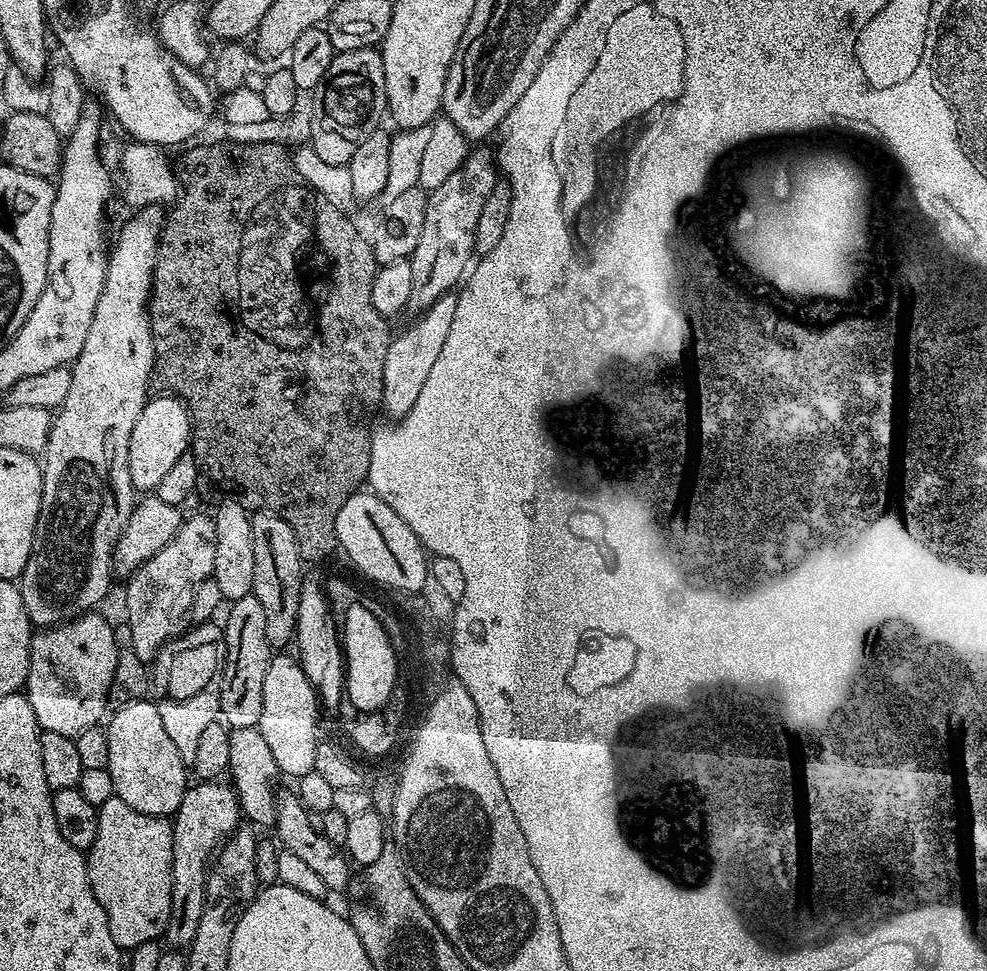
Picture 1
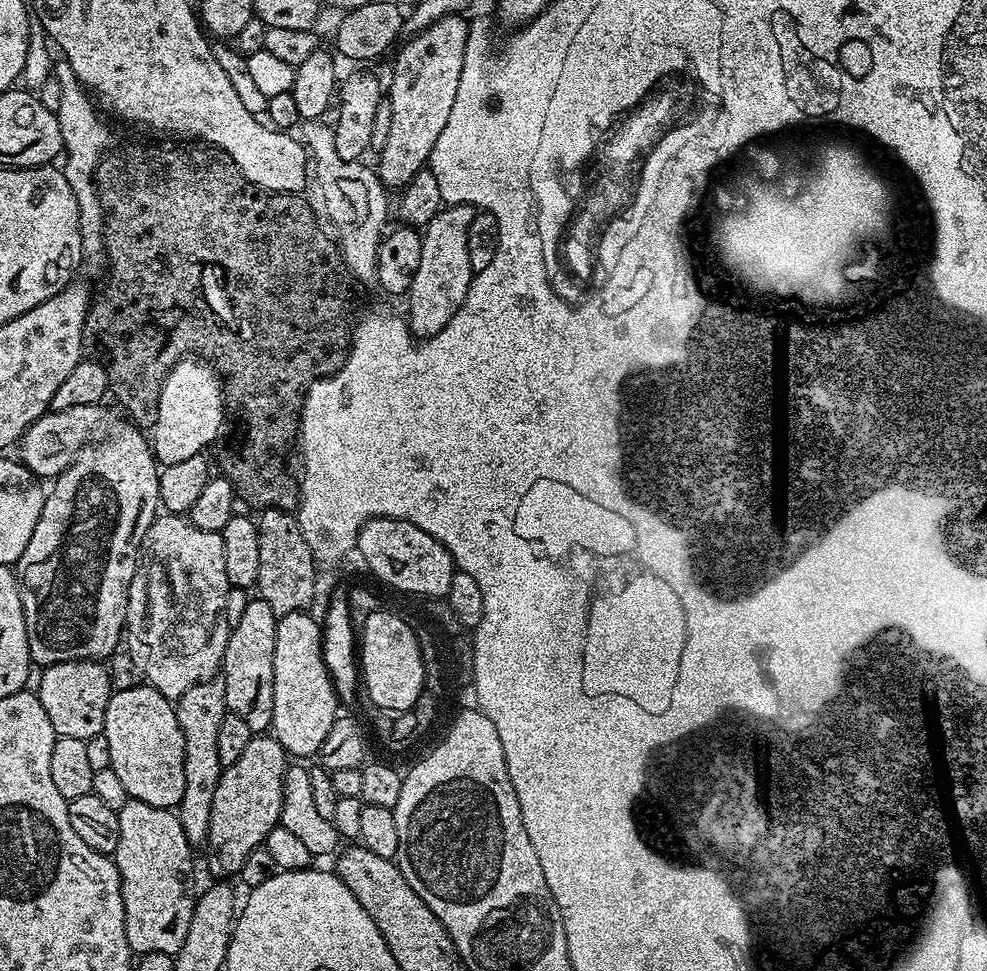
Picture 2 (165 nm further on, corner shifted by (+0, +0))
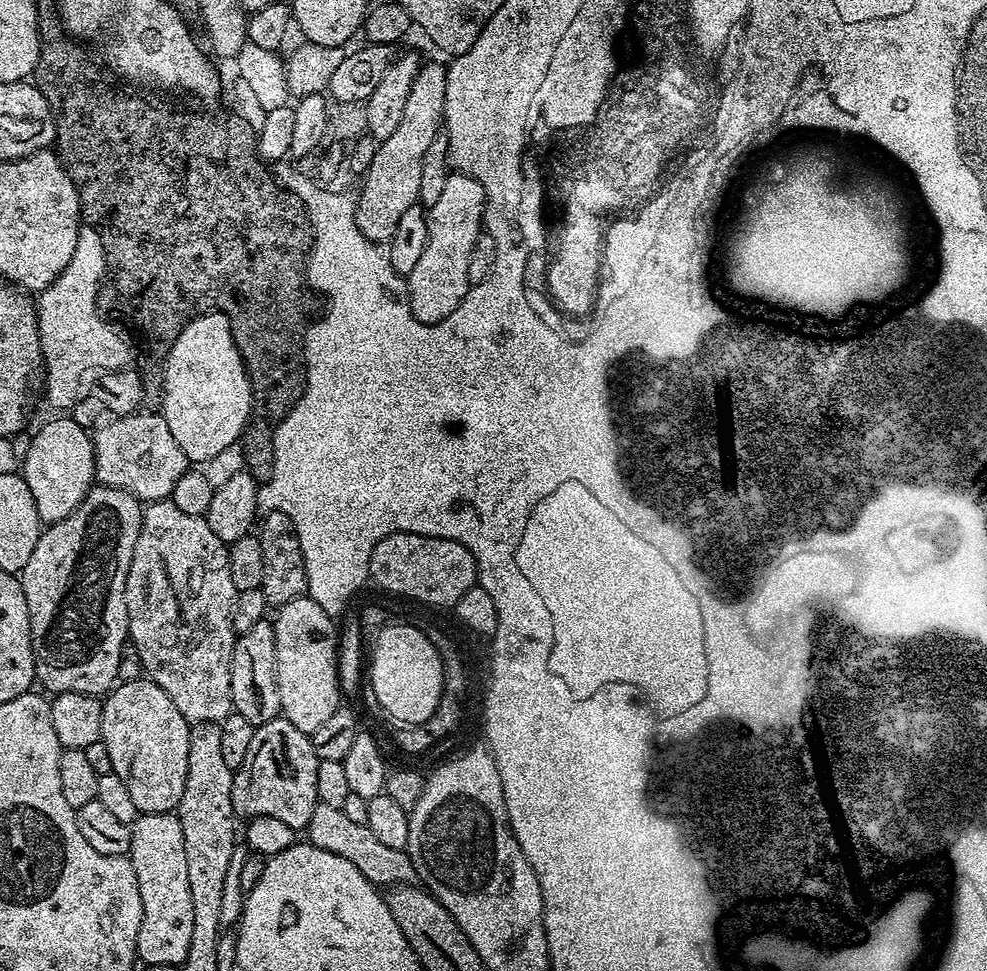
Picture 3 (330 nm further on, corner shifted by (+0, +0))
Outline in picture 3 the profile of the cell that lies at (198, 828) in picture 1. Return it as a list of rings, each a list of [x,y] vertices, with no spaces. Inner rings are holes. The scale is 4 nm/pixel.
[[[277,718],[257,727],[246,762],[232,773],[232,805],[237,817],[279,818],[286,826],[307,829],[318,803],[318,766],[311,735]]]

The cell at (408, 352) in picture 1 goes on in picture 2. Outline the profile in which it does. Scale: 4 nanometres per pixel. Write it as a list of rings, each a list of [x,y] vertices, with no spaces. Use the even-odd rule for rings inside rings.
[[[450,204],[441,207],[440,213],[423,229],[422,258],[418,261],[414,282],[410,282],[410,290],[406,293],[406,319],[413,337],[436,336],[438,330],[454,318],[458,306],[462,306],[474,275],[466,238],[470,238],[470,222],[474,222],[476,214],[477,209],[471,204]]]

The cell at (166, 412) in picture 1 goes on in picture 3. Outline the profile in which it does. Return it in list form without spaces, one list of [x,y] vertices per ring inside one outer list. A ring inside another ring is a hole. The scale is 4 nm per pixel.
[[[206,312],[191,320],[178,334],[167,360],[162,365],[164,380],[164,409],[162,415],[174,442],[182,446],[182,454],[196,466],[204,466],[222,450],[237,443],[243,437],[252,419],[252,381],[244,368],[238,346],[232,337],[228,317],[220,312]]]

